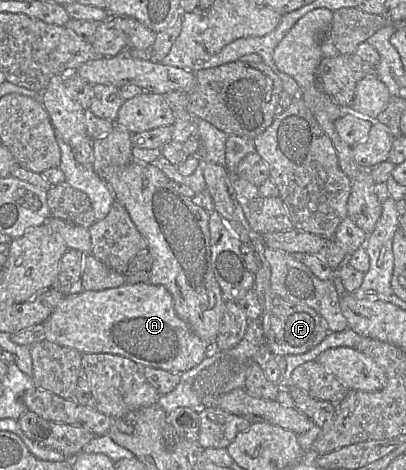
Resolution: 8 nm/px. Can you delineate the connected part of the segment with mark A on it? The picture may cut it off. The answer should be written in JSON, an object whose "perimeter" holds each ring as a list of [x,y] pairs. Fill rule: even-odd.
{"perimeter":[[[149,282],[127,284],[101,291],[85,291],[77,295],[66,295],[42,323],[45,339],[58,345],[73,348],[81,354],[107,353],[128,358],[145,367],[162,369],[182,374],[200,364],[209,354],[209,344],[192,332],[190,327],[176,314],[173,298],[162,285]]]}

